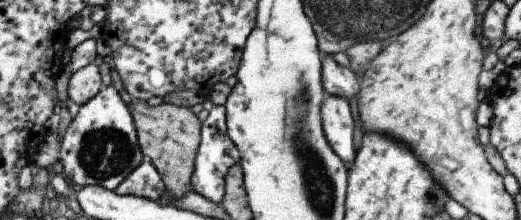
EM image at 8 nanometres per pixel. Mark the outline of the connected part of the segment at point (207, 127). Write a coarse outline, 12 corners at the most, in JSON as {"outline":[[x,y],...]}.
{"outline":[[224,105],[201,124],[194,192],[221,204],[240,162]]}

